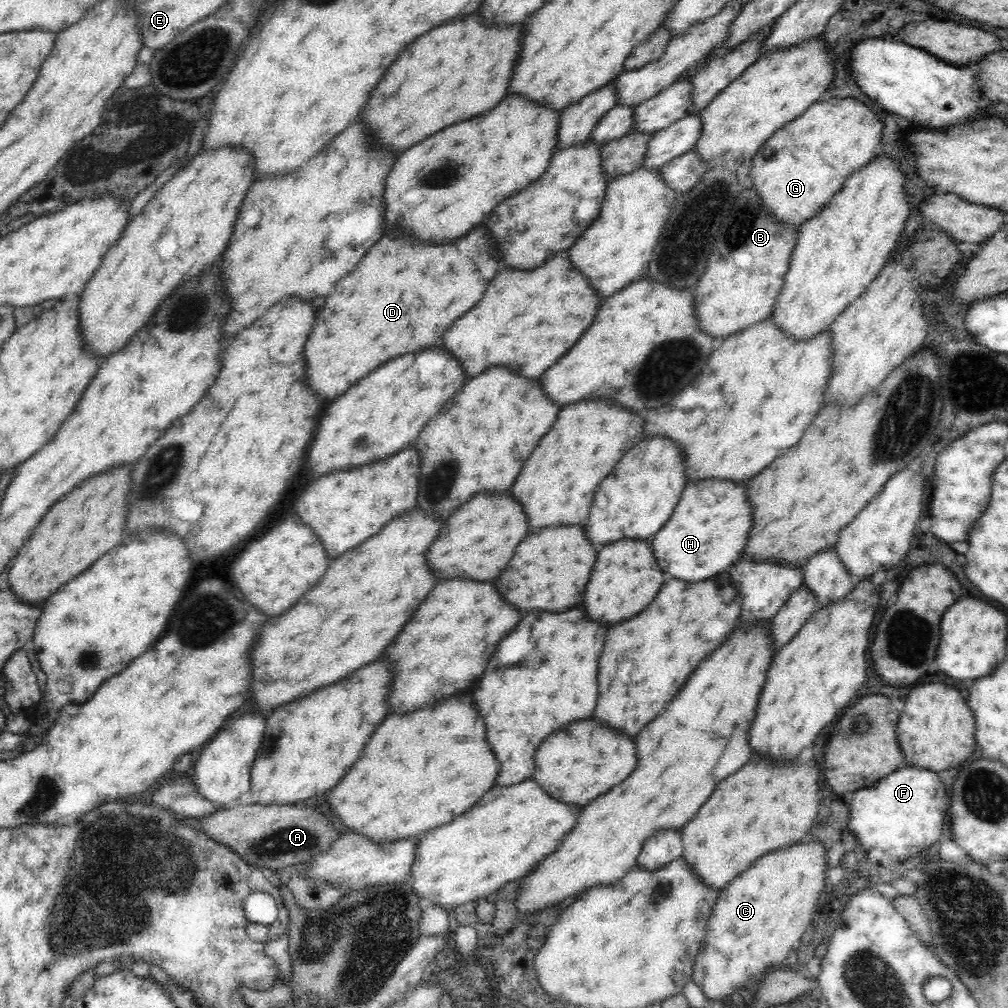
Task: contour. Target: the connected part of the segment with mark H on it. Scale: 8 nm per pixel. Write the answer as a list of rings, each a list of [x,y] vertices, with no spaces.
[[[718,479],[688,481],[670,518],[650,540],[652,555],[664,574],[700,582],[720,574],[740,558],[752,526],[752,508],[744,486]]]

